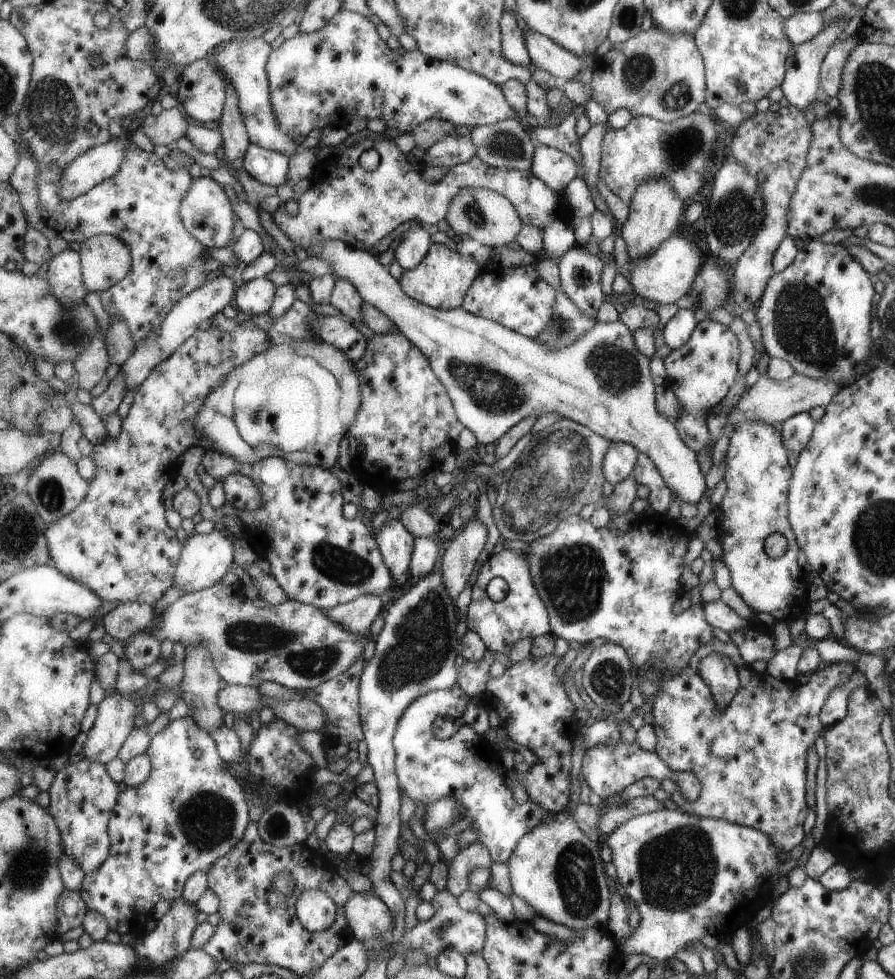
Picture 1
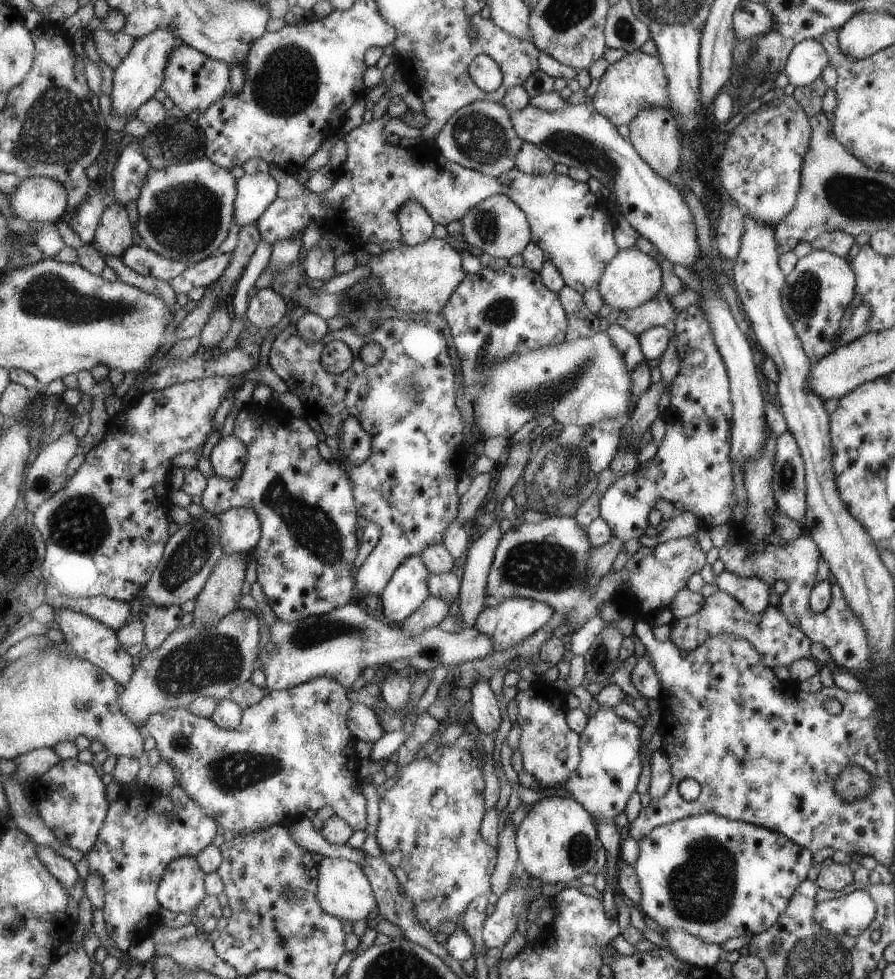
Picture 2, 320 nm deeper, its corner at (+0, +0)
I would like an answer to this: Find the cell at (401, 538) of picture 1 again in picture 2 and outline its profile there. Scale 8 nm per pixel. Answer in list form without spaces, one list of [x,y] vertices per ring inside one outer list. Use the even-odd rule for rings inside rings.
[[[410,556],[394,570],[390,581],[379,594],[383,616],[387,624],[399,626],[429,596],[429,571],[422,559]]]

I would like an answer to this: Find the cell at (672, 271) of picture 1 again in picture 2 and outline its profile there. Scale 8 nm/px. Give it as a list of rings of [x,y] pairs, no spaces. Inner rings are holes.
[[[637,248],[623,249],[607,264],[605,272],[597,285],[597,292],[601,295],[603,302],[617,310],[634,309],[650,300],[651,297],[661,289],[662,272],[647,254]]]

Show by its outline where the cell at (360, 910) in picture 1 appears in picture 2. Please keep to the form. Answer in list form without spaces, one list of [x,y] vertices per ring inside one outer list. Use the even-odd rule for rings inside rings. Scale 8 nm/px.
[[[323,857],[318,862],[317,899],[327,914],[352,923],[365,919],[367,914],[377,905],[374,899],[373,887],[369,879],[357,863],[347,859],[332,859]]]

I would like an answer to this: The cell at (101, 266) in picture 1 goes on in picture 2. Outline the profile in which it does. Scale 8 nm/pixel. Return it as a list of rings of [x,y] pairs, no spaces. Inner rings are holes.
[[[111,203],[96,230],[95,241],[100,245],[101,254],[122,258],[133,246],[135,229],[125,205]]]

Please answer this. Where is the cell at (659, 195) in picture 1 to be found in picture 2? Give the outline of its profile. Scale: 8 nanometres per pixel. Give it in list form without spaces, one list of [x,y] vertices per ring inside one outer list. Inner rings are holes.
[[[646,106],[628,122],[630,142],[643,160],[655,169],[663,178],[668,178],[679,166],[679,131],[674,116],[665,107]]]

